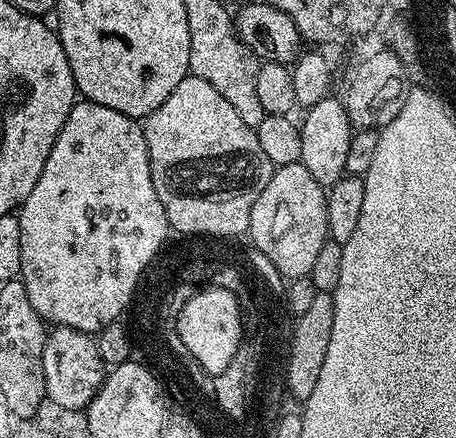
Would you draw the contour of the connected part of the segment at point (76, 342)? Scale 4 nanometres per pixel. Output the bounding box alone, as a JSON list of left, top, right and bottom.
[43,327,106,411]

